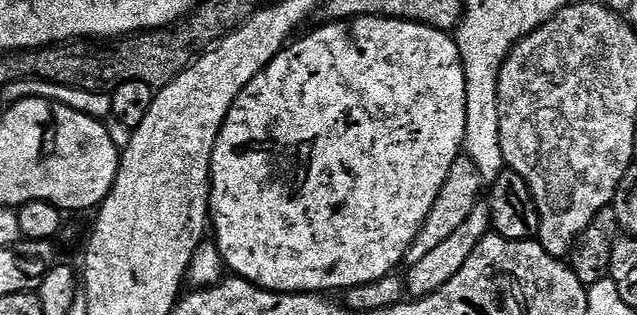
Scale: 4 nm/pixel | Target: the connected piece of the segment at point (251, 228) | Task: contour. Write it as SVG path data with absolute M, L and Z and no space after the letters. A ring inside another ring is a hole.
M356 18L348 22L331 22L322 24L319 30L311 32L307 38L299 37L297 40L291 41L280 53L277 54L271 62L266 65L262 73L250 81L244 88L244 92L240 92L240 96L234 102L234 109L226 118L226 122L222 125L222 131L218 137L218 143L214 149L214 163L210 165L210 173L212 175L212 202L222 214L234 214L234 222L222 222L218 226L218 240L221 248L226 252L225 263L231 266L233 273L239 278L248 278L252 282L258 283L259 286L266 290L279 290L282 294L295 294L300 290L309 290L311 292L345 292L351 286L359 286L360 284L368 284L372 280L380 280L380 276L391 273L395 269L394 266L399 261L405 259L406 251L410 249L410 245L414 243L418 233L422 231L426 218L432 212L432 204L436 204L436 200L440 196L440 192L444 188L444 180L448 176L448 172L452 168L452 164L463 153L466 146L466 125L468 124L468 92L466 91L466 64L462 56L462 50L458 47L457 41L447 31L438 30L435 26L426 26L422 22L410 22L406 18Z

